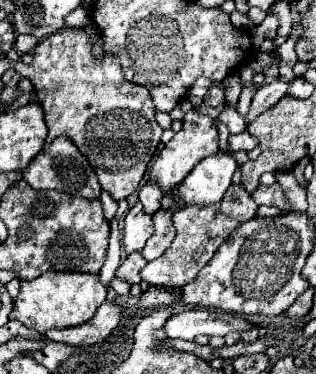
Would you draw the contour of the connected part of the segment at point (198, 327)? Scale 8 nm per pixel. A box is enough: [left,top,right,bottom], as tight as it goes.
[165,309,259,341]

